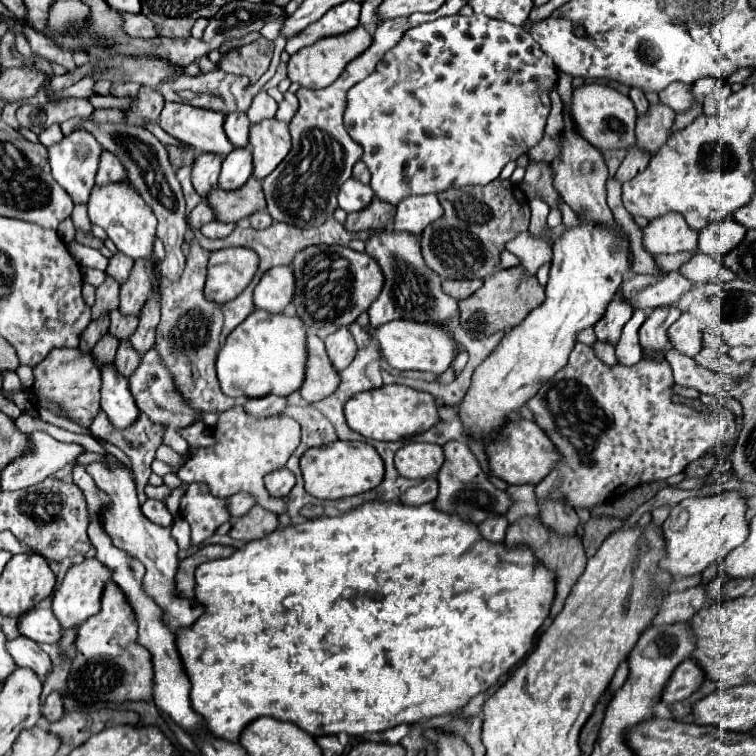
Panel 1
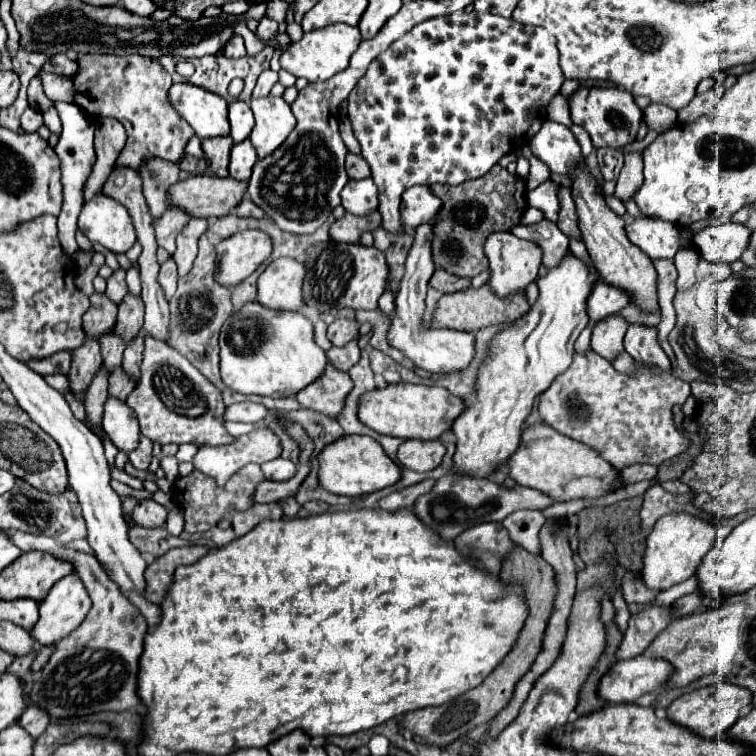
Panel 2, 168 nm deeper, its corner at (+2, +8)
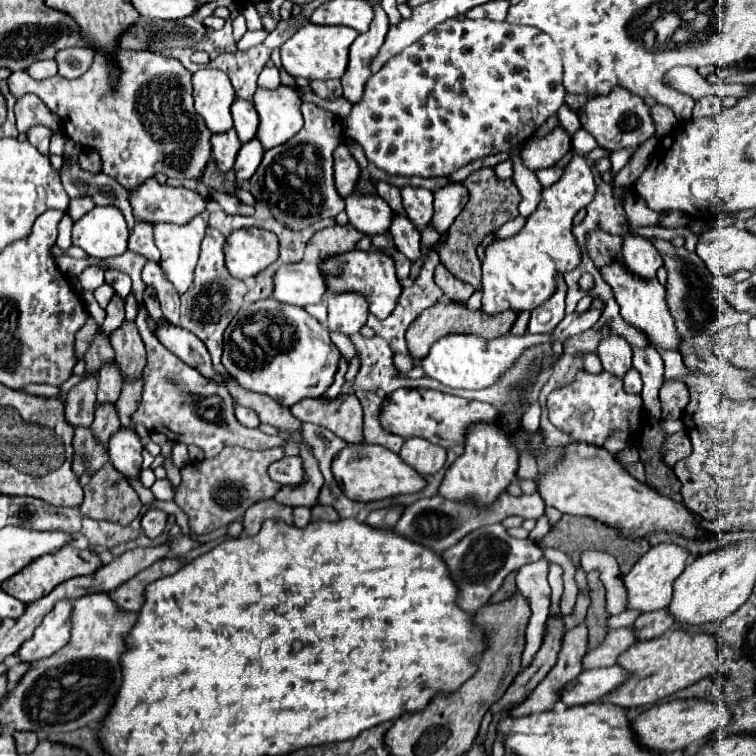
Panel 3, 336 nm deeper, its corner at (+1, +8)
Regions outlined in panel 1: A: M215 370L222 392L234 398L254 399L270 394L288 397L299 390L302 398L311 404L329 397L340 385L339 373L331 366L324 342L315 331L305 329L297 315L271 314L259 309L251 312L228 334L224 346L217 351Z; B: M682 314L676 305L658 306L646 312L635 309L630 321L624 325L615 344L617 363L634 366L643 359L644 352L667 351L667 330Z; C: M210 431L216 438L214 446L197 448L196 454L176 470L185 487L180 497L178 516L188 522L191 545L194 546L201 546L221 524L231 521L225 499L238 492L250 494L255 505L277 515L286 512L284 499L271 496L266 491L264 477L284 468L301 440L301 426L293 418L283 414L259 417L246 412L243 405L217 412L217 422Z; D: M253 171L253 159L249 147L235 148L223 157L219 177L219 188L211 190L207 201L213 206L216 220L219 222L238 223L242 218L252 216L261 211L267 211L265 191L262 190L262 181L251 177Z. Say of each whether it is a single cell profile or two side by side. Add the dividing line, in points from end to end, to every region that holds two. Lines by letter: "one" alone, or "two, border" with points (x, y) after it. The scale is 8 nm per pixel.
A: two, border (308, 330), (304, 345), (306, 353), (304, 376), (299, 389)
B: two, border (647, 312), (638, 331), (639, 346), (644, 351)
C: two, border (184, 486), (187, 483), (200, 482), (211, 493), (224, 499)
D: two, border (250, 176), (243, 185), (236, 189), (225, 190), (221, 187), (219, 188)

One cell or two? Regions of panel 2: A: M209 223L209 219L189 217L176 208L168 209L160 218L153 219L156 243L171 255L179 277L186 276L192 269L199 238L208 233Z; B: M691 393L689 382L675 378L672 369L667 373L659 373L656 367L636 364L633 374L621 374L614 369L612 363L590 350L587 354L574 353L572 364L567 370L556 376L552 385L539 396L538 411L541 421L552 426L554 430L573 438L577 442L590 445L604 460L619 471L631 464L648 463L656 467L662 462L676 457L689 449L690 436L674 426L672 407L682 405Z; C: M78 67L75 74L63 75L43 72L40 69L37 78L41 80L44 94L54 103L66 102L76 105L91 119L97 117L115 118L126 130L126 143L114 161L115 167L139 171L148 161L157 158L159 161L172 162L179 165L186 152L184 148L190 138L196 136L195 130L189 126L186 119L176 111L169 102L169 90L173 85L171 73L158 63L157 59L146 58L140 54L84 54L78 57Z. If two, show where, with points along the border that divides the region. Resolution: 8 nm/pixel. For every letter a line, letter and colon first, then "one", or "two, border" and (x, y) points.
A: two, border (191, 217), (175, 235), (171, 254)
B: one
C: one

